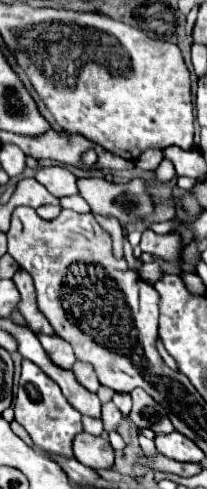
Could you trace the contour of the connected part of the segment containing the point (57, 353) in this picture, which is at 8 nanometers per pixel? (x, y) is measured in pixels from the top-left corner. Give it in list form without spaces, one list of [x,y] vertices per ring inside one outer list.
[[[37,334],[41,346],[45,348],[47,356],[61,368],[71,368],[75,364],[75,354],[71,350],[71,344],[65,342],[59,336],[45,336],[45,334]]]

